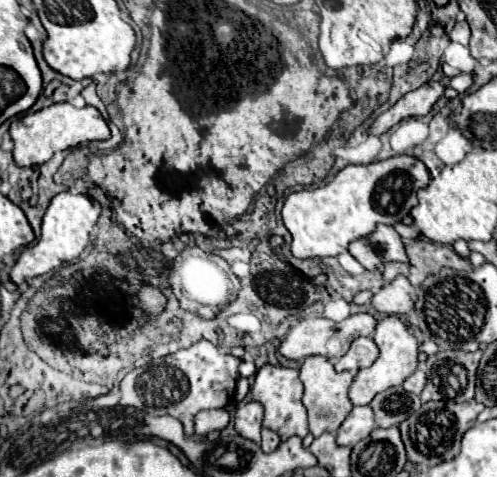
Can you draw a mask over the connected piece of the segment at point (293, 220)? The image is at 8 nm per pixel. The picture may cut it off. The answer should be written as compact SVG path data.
M396 155L368 165L346 165L328 185L290 193L282 207L282 221L292 235L292 255L308 259L344 253L352 241L370 235L378 223L402 221L418 203L416 191L426 185L426 165L416 157Z

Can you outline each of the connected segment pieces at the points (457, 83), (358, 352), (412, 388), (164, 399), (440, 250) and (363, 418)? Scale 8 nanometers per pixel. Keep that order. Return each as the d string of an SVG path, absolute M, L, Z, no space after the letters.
M460 73L456 77L452 77L450 85L458 91L458 93L466 93L466 89L474 83L474 73Z
M358 337L346 355L334 361L334 369L340 371L352 371L356 373L360 367L368 367L378 357L378 347L374 345L372 337Z
M420 367L404 381L404 389L410 391L410 393L416 393L416 395L420 395L424 385L426 385L426 373Z
M198 341L166 357L160 365L148 365L130 371L120 383L120 405L146 411L150 415L170 415L184 425L188 437L194 435L194 415L204 409L226 407L236 389L240 357L222 353L210 341Z
M416 239L406 245L406 263L386 263L382 267L384 283L396 279L396 275L406 275L412 285L420 285L428 275L438 273L442 267L450 267L456 271L470 271L472 265L468 259L460 257L450 245L432 243L426 239Z
M370 405L354 407L350 411L350 415L346 417L346 421L340 425L340 429L336 433L336 441L338 441L338 445L354 447L358 441L366 439L366 435L370 435L370 431L374 427L376 427L374 411L370 411Z

